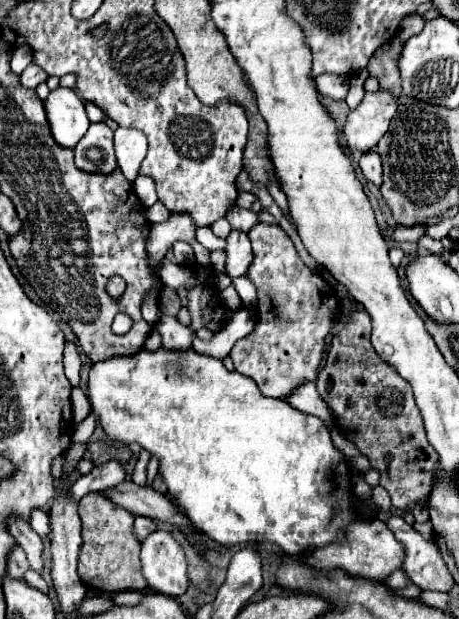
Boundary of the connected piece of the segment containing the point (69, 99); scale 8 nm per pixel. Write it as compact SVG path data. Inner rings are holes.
M58 87L44 99L44 109L54 141L74 149L90 127L82 99L72 89Z

